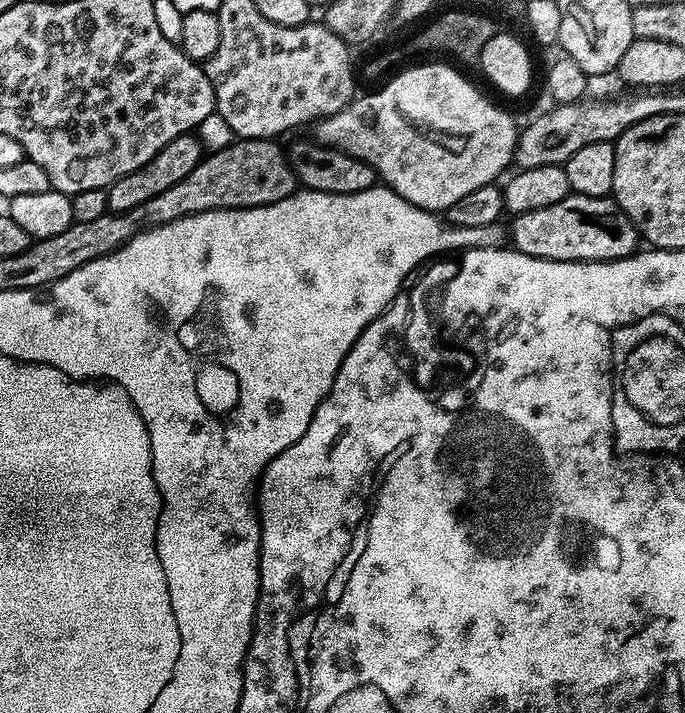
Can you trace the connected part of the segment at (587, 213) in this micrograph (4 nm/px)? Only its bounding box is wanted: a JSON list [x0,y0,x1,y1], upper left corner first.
[510,194,642,260]

